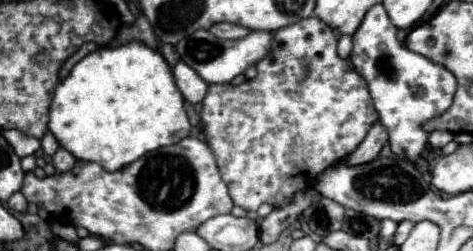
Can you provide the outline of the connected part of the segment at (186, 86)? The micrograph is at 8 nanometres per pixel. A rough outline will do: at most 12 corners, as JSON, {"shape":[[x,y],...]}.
{"shape":[[184,62],[174,66],[174,78],[184,100],[198,104],[208,84]]}

